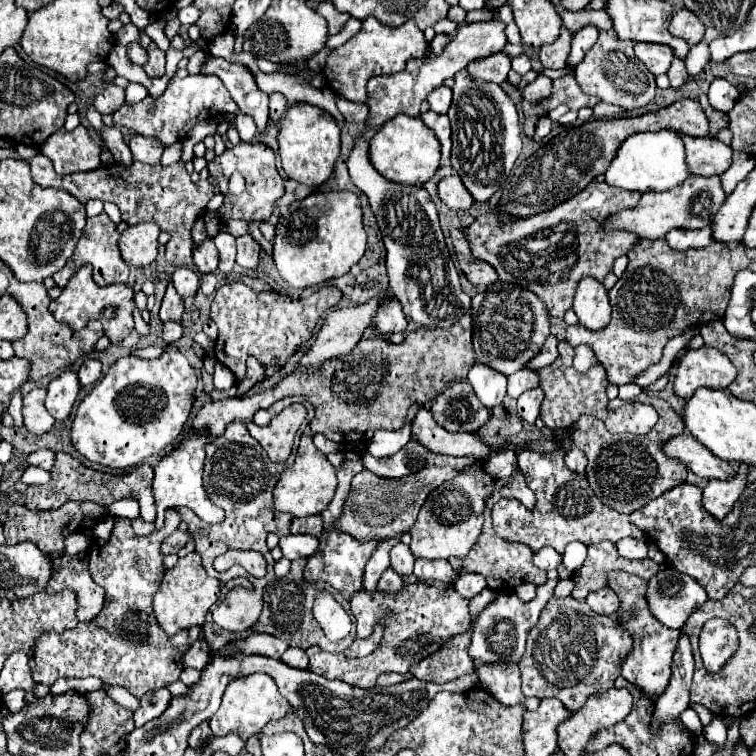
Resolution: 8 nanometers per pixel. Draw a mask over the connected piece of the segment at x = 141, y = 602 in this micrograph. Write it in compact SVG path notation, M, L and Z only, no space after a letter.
M167 510L165 512L165 526L159 532L153 532L149 536L137 536L131 528L131 520L127 518L115 518L115 528L109 536L109 540L97 540L91 548L91 560L89 560L89 572L93 580L105 588L105 608L101 614L91 620L89 624L79 624L73 630L67 632L45 632L33 648L29 650L29 666L31 666L31 676L35 682L51 686L57 678L87 678L87 676L97 676L101 678L107 686L123 686L127 688L133 696L141 698L149 690L159 690L167 688L169 684L179 680L179 674L183 670L181 658L187 652L187 630L179 632L177 636L167 636L163 630L157 626L157 620L153 616L153 596L159 590L161 578L165 576L163 568L163 556L159 552L161 542L177 530L181 522L181 516L177 510Z

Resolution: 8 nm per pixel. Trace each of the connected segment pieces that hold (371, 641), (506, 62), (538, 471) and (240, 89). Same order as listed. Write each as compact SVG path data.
M377 626L375 632L365 638L365 640L353 640L353 644L343 652L347 658L357 658L357 656L367 656L369 652L373 652L381 640L381 634L383 634L383 626Z
M497 52L489 58L479 58L479 62L469 62L467 70L477 80L501 84L507 80L507 72L511 70L511 58L505 52Z
M521 450L521 454L517 454L519 460L517 466L521 474L525 474L525 480L537 498L535 510L529 510L523 504L514 504L514 501L502 498L491 508L495 532L501 538L509 538L513 542L529 546L533 552L541 550L543 546L551 546L559 554L563 554L565 546L573 540L579 540L587 546L603 540L619 542L621 538L627 536L645 540L645 532L633 526L627 514L621 514L601 504L601 500L589 488L587 478L583 474L571 472L563 464L563 456L565 456L563 450L557 450L553 454L537 454L533 450Z
M211 56L203 70L203 74L215 74L221 78L225 88L231 92L231 98L237 102L239 110L243 114L249 114L255 118L259 134L265 130L269 120L269 108L267 108L267 94L257 88L255 74L241 64L231 64L223 58Z

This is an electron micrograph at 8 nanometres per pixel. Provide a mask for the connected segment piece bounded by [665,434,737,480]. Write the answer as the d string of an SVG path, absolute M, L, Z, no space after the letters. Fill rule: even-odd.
M681 434L665 442L665 454L669 458L679 458L685 462L693 474L707 480L731 480L737 470L729 462L715 458L701 442L697 442L691 434Z

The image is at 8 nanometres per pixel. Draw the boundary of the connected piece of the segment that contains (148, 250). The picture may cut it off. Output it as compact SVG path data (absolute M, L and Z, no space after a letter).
M139 222L129 226L119 238L119 252L129 266L149 266L157 256L159 226L155 222Z

